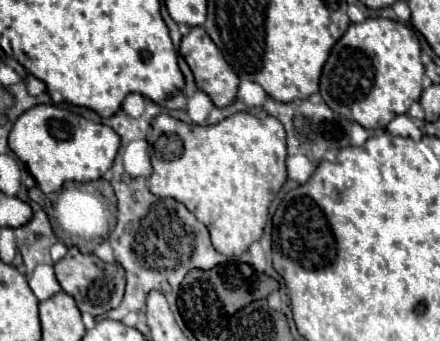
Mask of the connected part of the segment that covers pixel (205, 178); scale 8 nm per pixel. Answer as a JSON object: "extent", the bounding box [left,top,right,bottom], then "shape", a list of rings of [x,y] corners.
{"extent":[147,113,287,257],"shape":[[[235,113],[217,125],[187,125],[171,115],[157,115],[147,141],[153,147],[153,177],[149,177],[149,189],[157,197],[173,197],[181,201],[195,217],[207,225],[213,247],[227,257],[241,257],[251,243],[259,241],[267,223],[269,205],[287,181],[287,145],[285,131],[279,119],[271,115],[255,117],[251,113]]]}

